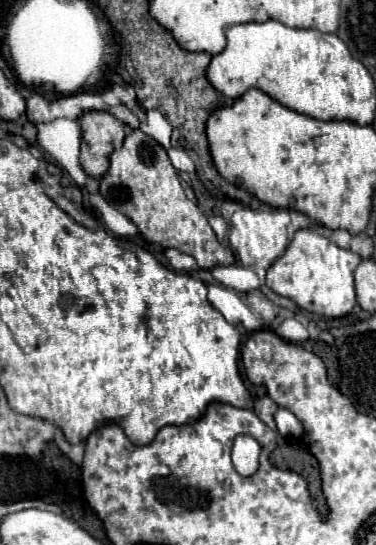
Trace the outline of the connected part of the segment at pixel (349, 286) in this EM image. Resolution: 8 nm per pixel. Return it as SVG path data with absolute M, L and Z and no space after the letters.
M301 228L293 236L293 242L289 242L285 254L267 270L267 286L273 292L291 298L303 310L327 318L341 318L357 304L353 272L359 262L359 254L339 248L335 242L309 228Z

